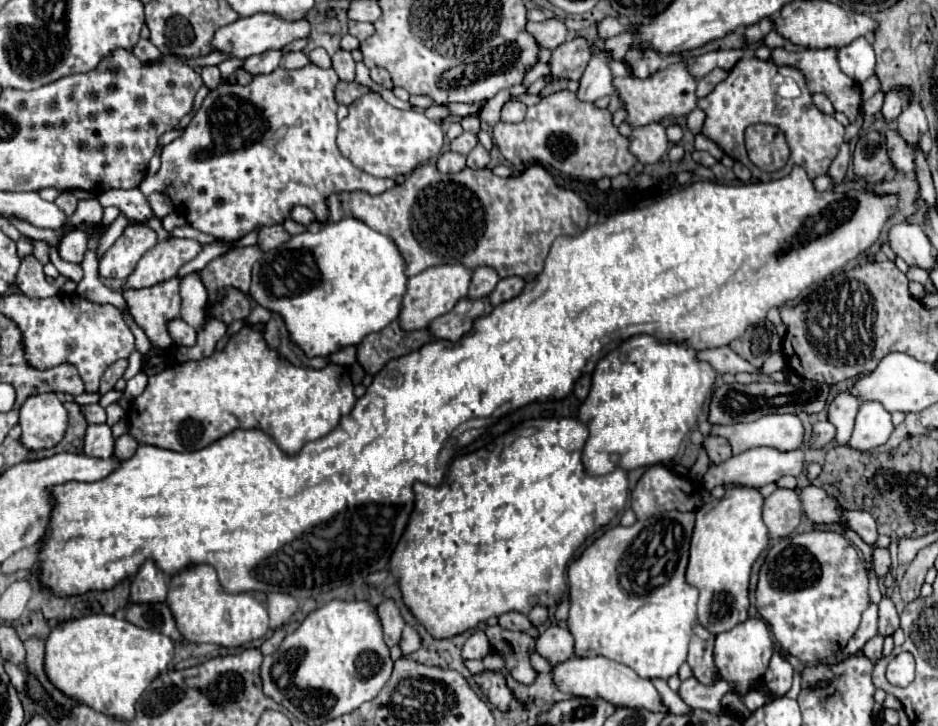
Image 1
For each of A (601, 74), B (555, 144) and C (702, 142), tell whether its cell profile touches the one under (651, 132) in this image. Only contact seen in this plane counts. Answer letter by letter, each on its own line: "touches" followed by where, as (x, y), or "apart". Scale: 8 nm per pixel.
A: apart
B: touches (630, 151)
C: apart

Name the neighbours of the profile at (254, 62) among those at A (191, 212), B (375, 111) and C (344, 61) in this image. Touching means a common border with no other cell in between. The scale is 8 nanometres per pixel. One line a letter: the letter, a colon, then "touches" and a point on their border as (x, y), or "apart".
A: touches (267, 72)
B: apart
C: apart

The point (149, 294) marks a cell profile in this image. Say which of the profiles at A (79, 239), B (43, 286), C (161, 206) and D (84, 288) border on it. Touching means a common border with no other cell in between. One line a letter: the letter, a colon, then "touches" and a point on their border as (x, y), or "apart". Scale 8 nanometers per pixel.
A: apart
B: apart
C: apart
D: touches (126, 302)

